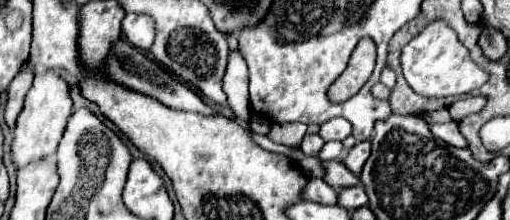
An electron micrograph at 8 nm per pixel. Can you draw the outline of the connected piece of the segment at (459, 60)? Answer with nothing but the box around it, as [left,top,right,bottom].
[401,21,487,97]

